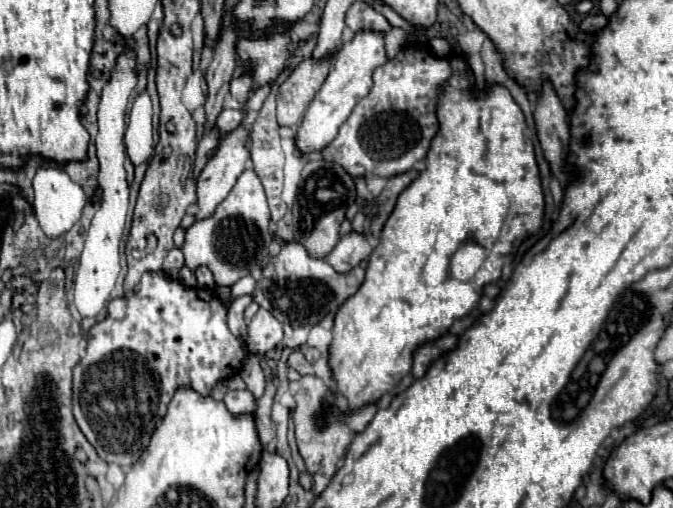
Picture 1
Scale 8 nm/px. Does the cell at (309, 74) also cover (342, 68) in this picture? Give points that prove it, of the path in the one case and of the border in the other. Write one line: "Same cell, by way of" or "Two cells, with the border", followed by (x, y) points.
Two cells, with the border (294, 130), (300, 125), (308, 106), (315, 98), (321, 85), (325, 82), (332, 67), (332, 60)

